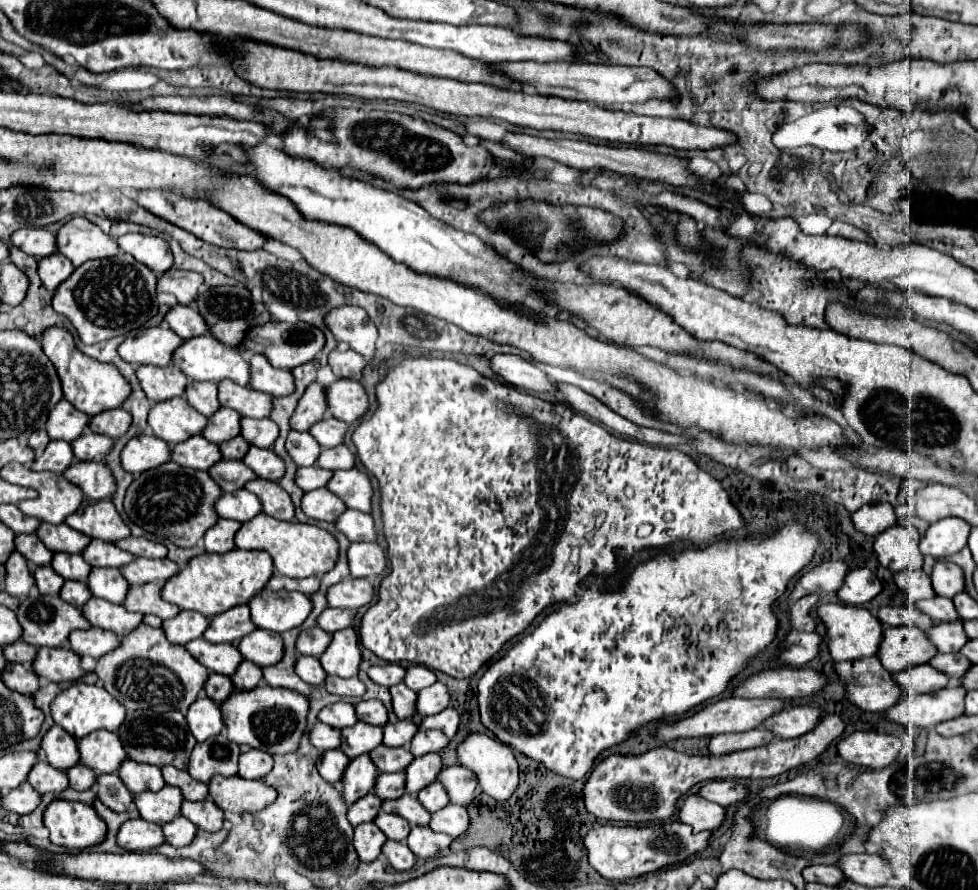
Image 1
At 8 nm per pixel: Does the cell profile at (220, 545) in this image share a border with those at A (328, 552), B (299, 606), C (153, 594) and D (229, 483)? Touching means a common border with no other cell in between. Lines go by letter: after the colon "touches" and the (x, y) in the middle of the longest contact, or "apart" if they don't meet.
A: touches (234, 535)
B: apart
C: apart
D: apart

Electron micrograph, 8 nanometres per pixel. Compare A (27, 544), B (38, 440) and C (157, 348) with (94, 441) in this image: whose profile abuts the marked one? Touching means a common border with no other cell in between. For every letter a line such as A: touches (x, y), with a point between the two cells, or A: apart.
A: apart
B: apart
C: apart

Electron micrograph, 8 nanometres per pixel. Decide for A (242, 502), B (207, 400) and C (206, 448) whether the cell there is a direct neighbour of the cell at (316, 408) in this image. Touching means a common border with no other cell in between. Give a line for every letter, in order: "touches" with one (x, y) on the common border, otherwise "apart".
A: apart
B: apart
C: apart

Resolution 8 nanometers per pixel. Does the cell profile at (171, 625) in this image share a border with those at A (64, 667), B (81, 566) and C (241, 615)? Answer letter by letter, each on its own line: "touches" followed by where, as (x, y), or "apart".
A: apart
B: apart
C: touches (206, 628)

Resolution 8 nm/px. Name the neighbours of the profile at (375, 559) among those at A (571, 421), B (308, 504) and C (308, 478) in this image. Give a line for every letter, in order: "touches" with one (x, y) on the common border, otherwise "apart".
A: touches (387, 559)
B: apart
C: apart

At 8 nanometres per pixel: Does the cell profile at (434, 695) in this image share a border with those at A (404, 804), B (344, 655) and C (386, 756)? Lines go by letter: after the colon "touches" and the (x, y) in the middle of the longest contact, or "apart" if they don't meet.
A: apart
B: apart
C: apart

